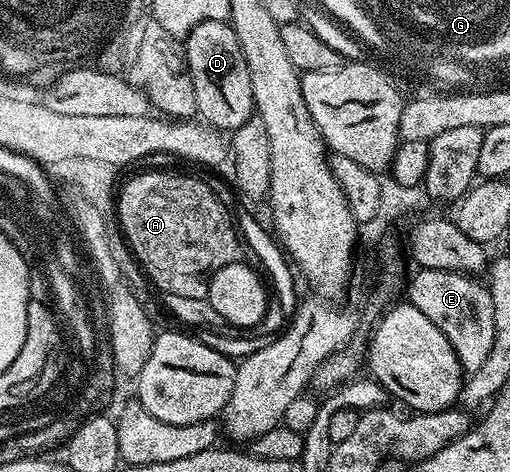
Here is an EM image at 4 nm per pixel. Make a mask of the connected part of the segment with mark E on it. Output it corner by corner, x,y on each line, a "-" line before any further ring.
420,268
415,272
417,274
408,282
407,301
448,337
465,371
480,368
490,355
494,341
494,304
489,287
475,277
449,270

